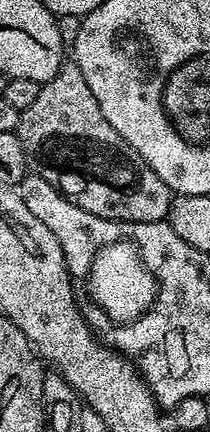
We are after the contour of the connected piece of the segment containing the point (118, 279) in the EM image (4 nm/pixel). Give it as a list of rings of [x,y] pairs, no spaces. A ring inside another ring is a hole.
[[[113,241],[97,249],[99,251],[94,257],[89,269],[89,291],[92,299],[112,318],[112,322],[124,323],[131,322],[142,316],[147,310],[150,310],[158,295],[158,280],[151,271],[147,270],[147,264],[141,255],[137,253],[127,255],[130,249],[131,251],[133,249],[130,242],[128,242],[129,244],[121,243],[119,245],[117,243]]]

